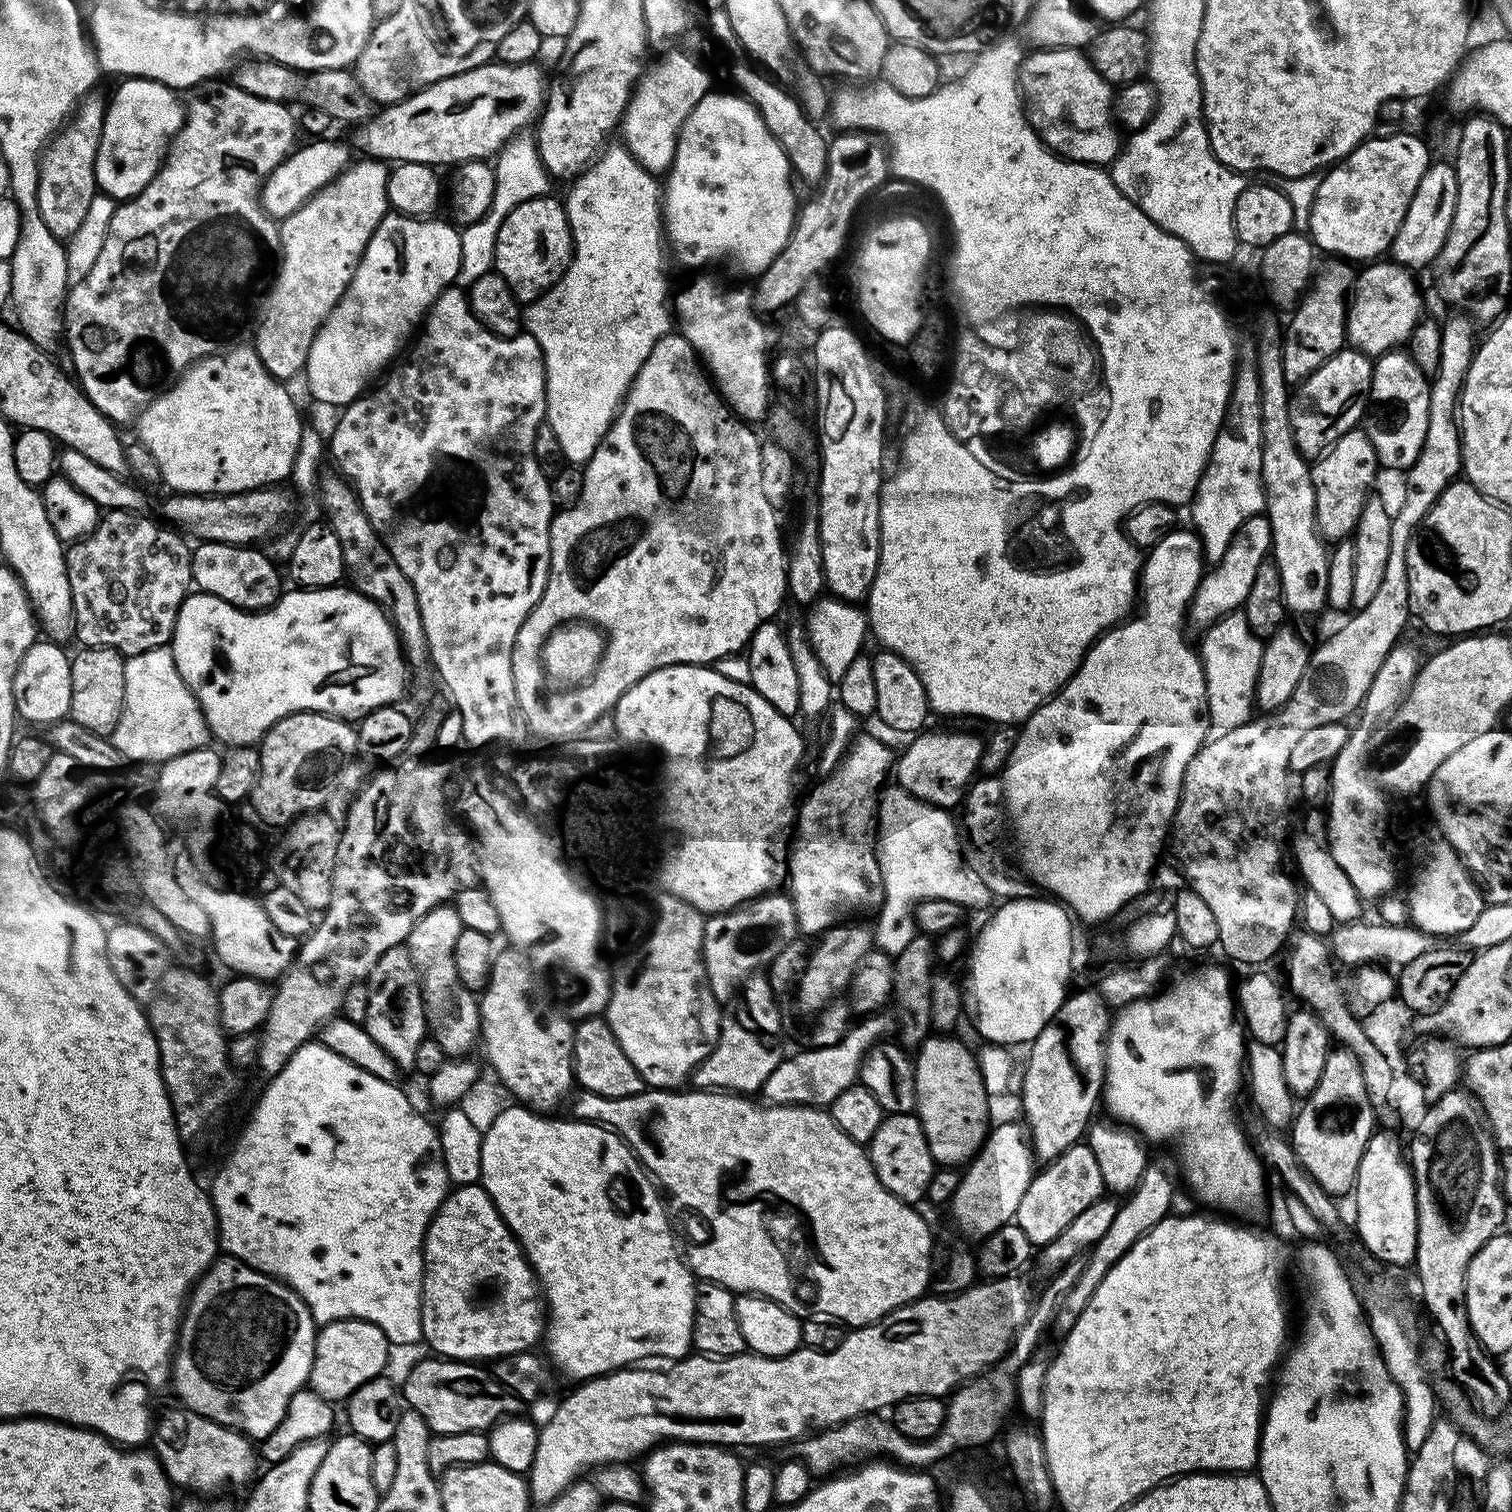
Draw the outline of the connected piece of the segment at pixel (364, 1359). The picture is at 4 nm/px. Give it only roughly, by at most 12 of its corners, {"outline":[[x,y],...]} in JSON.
{"outline":[[365,1320],[316,1333],[311,1391],[347,1401],[388,1364],[386,1334]]}

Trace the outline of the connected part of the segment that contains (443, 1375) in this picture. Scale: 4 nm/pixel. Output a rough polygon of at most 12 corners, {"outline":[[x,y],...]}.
{"outline":[[424,1360],[402,1396],[432,1434],[483,1432],[522,1401],[487,1367]]}

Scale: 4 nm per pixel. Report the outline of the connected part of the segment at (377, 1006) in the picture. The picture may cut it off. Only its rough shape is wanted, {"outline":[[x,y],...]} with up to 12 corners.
{"outline":[[393,954],[371,985],[380,1059],[413,1075],[428,1015],[414,965]]}

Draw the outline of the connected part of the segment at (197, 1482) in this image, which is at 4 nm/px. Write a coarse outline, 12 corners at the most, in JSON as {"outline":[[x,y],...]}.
{"outline":[[164,1412],[153,1451],[177,1487],[208,1492],[254,1470],[251,1439]]}

